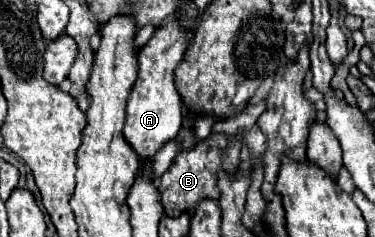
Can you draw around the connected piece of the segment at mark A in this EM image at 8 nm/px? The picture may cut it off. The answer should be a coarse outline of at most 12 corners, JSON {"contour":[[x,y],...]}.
{"contour":[[171,20],[137,54],[123,136],[141,162],[181,130]]}

